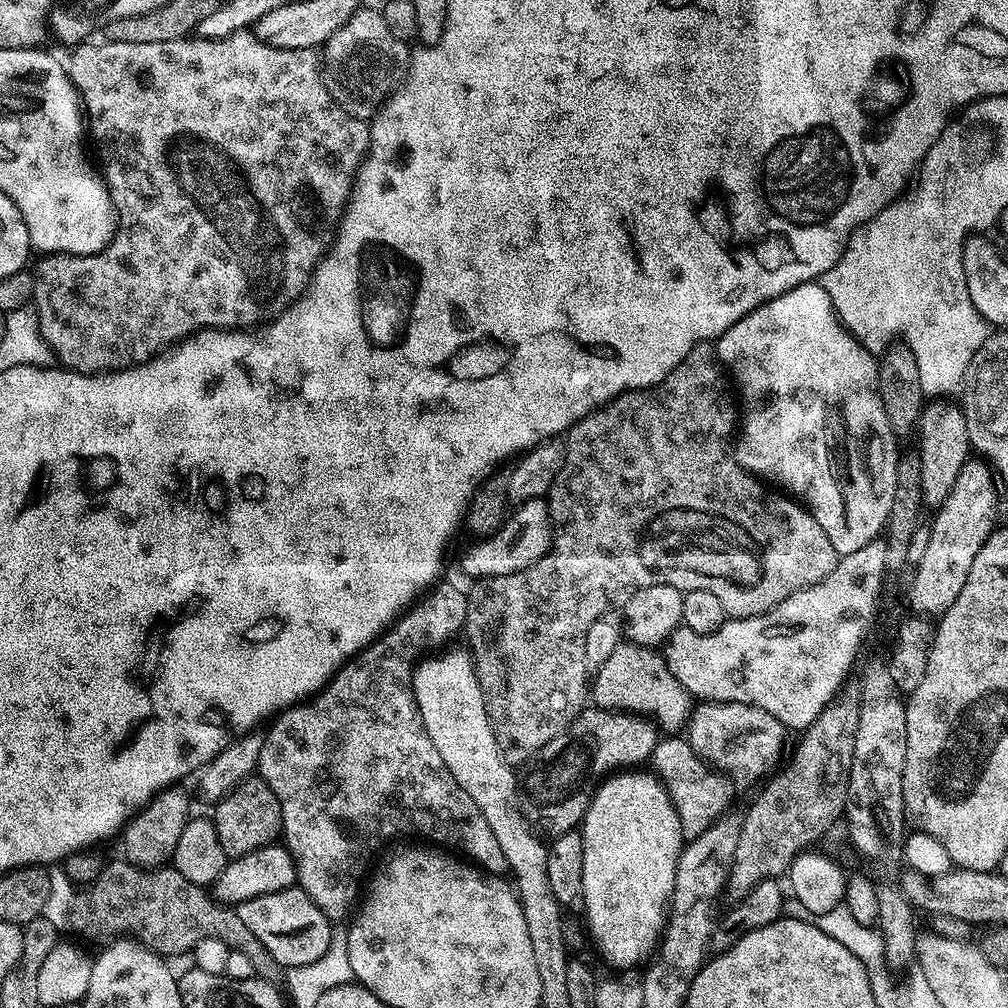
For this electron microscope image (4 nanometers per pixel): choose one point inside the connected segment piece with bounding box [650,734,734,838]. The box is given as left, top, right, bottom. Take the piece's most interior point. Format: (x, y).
(700, 795)

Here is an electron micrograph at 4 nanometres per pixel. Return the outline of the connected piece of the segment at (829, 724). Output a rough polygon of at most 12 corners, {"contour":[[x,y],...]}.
{"contour":[[862,680],[743,813],[727,895],[783,877],[845,815]]}

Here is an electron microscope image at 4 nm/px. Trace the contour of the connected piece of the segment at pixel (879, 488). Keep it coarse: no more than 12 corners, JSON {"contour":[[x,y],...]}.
{"contour":[[803,284],[715,341],[736,461],[837,557],[886,528],[873,353]]}

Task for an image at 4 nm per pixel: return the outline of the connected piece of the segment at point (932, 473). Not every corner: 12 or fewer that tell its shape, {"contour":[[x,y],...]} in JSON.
{"contour":[[929,401],[920,416],[922,501],[935,510],[970,458],[963,409]]}

